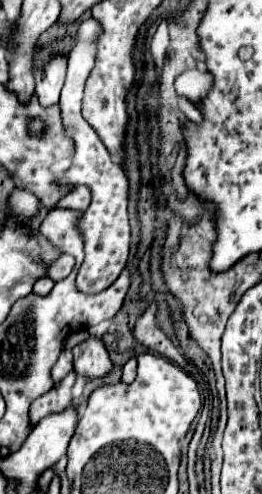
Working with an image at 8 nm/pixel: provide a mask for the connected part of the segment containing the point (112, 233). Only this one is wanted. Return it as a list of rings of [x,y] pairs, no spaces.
[[[95,18],[83,20],[77,32],[77,44],[69,54],[67,66],[67,80],[61,92],[61,118],[65,134],[73,140],[73,164],[71,168],[59,178],[59,186],[87,186],[91,190],[91,204],[83,212],[79,220],[79,234],[83,238],[85,260],[77,274],[77,290],[85,294],[97,294],[109,288],[125,268],[131,244],[131,228],[127,216],[127,176],[121,166],[117,166],[109,154],[109,150],[99,140],[97,132],[85,122],[81,116],[81,98],[85,80],[95,64],[95,38],[99,34],[99,22]]]

